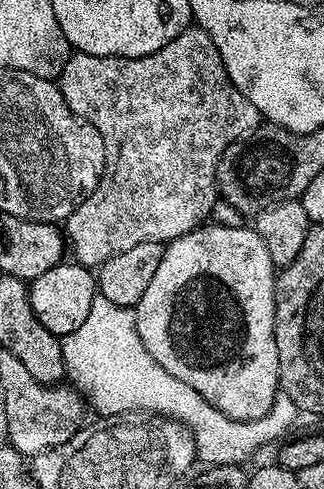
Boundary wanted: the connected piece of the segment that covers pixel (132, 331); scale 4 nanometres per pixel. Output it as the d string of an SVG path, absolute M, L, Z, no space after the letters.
M100 295L94 297L91 311L82 325L61 338L61 346L66 378L86 398L97 397L97 409L105 419L131 413L170 417L172 421L186 425L193 434L197 461L205 467L245 463L256 449L272 441L280 442L299 418L297 405L284 395L278 396L267 415L254 421L240 421L223 415L223 411L207 403L195 387L187 387L183 379L175 379L171 371L163 371L163 367L151 359L147 347L143 347L143 339L139 339L137 314L132 308L111 303L111 299Z

